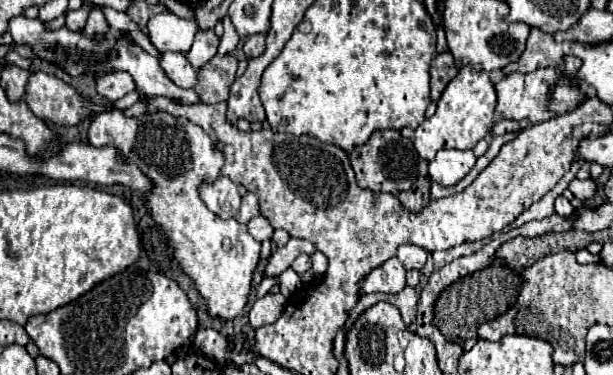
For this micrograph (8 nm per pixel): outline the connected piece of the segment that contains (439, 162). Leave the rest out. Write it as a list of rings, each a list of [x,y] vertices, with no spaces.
[[[442,149],[436,153],[434,161],[430,161],[430,179],[438,185],[456,185],[462,181],[468,171],[474,167],[476,157],[472,151],[460,151],[460,149]]]

